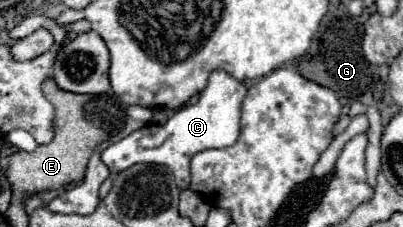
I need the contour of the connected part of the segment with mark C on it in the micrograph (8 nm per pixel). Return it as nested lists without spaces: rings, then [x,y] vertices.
[[[214,71],[208,79],[204,93],[200,93],[196,103],[192,103],[188,107],[180,107],[165,124],[158,124],[164,125],[164,131],[168,135],[160,147],[148,149],[148,147],[136,145],[136,141],[132,139],[132,135],[136,133],[134,131],[114,145],[106,147],[100,153],[100,157],[110,171],[114,171],[114,169],[124,171],[136,163],[166,165],[172,171],[178,189],[186,189],[190,185],[192,155],[196,155],[198,151],[204,151],[204,149],[220,149],[220,147],[230,147],[236,143],[236,139],[240,135],[240,105],[242,105],[244,95],[246,95],[246,87],[238,79],[234,79],[226,71]]]

